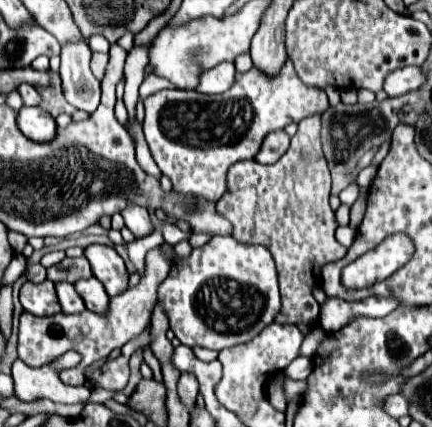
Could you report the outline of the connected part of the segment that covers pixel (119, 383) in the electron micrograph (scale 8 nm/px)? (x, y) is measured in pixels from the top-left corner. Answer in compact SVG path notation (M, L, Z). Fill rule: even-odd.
M143 331L139 337L123 345L121 355L115 359L107 359L101 367L97 367L89 375L89 387L93 389L107 389L107 391L123 391L129 381L129 357L135 349L151 343L149 331Z

